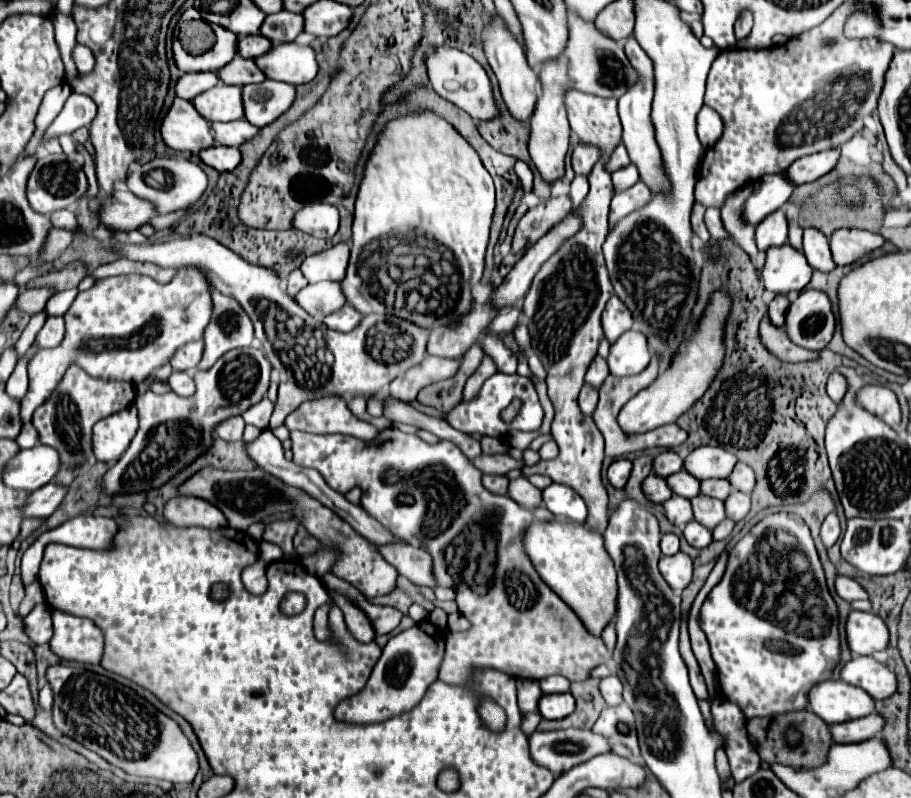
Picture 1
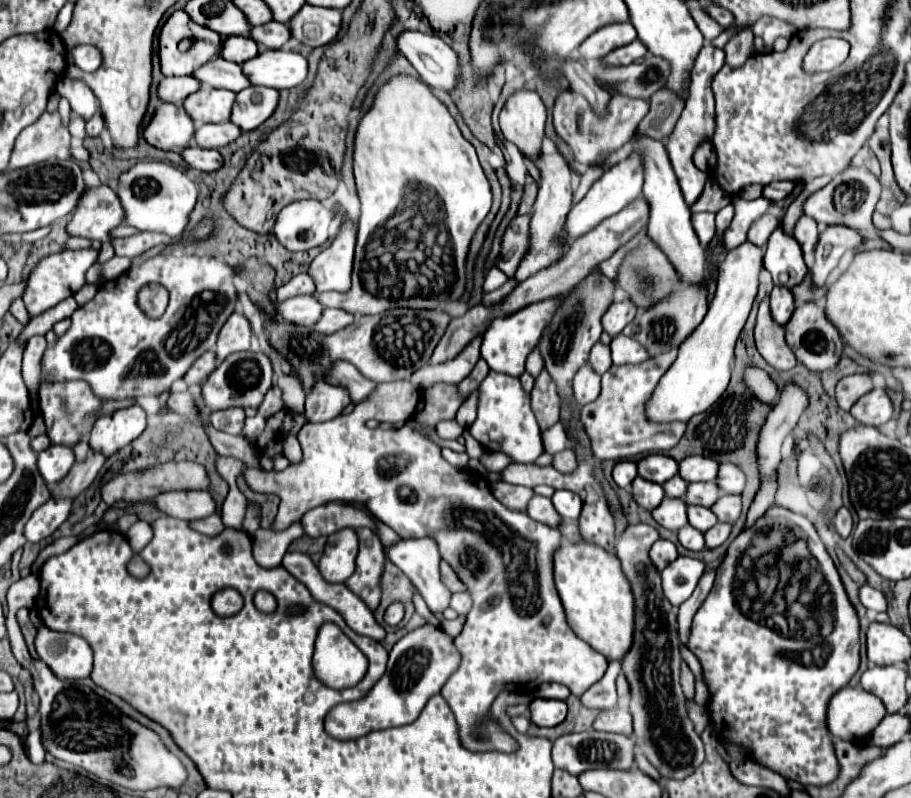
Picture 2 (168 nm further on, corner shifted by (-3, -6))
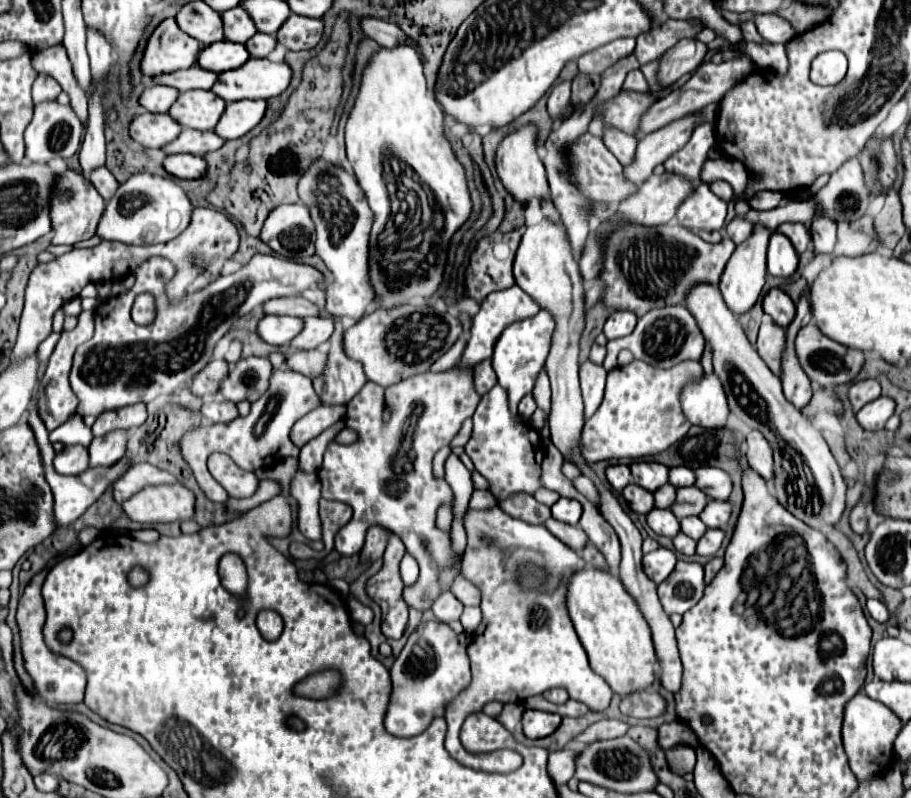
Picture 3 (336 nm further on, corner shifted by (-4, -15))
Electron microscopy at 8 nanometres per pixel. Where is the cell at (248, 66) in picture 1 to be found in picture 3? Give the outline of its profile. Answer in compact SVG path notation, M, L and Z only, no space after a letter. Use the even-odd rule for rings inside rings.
M199 65L181 69L181 71L171 71L169 75L157 75L157 79L153 79L155 85L169 85L169 87L175 87L177 91L211 89L215 81L217 81L217 73L201 69Z

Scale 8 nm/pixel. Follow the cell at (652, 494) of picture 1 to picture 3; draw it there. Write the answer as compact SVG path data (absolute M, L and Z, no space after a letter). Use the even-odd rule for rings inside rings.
M629 483L623 491L621 491L623 499L629 503L629 507L635 513L649 513L655 505L653 505L653 493L645 491L643 487L637 487L635 483Z

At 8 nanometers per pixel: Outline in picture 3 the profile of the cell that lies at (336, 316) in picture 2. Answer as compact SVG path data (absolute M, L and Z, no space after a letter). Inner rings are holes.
M309 317L303 319L301 333L291 341L291 347L295 349L315 349L321 343L325 343L333 333L333 321L321 319L321 317Z

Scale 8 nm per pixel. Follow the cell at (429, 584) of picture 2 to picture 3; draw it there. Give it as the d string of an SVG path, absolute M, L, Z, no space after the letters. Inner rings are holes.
M449 591L441 593L441 597L433 603L433 613L439 621L445 621L445 623L451 623L451 621L457 621L461 617L461 611L463 611L463 603Z

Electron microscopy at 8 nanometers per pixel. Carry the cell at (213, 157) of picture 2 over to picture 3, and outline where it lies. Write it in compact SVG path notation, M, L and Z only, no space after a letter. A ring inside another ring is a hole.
M167 155L163 159L163 167L167 173L179 179L199 179L205 175L205 161L197 155Z

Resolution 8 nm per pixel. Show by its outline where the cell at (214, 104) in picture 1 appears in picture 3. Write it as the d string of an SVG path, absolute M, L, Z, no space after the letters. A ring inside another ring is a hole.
M183 91L177 97L177 103L169 109L169 115L181 123L181 127L189 129L199 129L199 131L209 131L215 129L217 119L225 111L225 101L213 91Z

